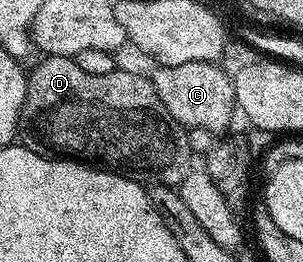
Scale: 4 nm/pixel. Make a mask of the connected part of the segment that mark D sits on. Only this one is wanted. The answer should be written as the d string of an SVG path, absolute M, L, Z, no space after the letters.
M50 55L42 60L33 72L28 72L25 100L17 113L19 139L24 146L33 151L44 149L57 157L92 161L106 171L116 171L118 175L149 179L174 189L179 187L191 170L189 162L193 159L189 152L189 139L185 136L188 134L186 128L176 123L167 113L148 74L136 75L133 71L121 69L102 75L86 73L79 69L76 58L67 55Z

